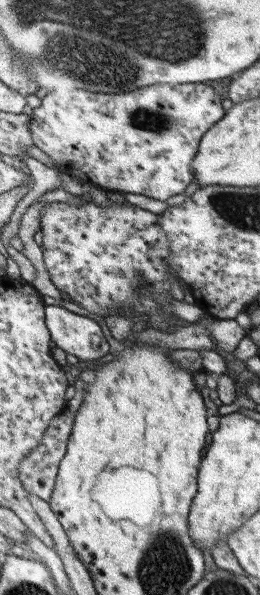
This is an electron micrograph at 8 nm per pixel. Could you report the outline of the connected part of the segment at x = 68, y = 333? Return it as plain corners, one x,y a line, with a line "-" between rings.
61,304
46,305
45,315
52,342
79,361
94,361
106,356
109,344
101,326
85,316
77,316

